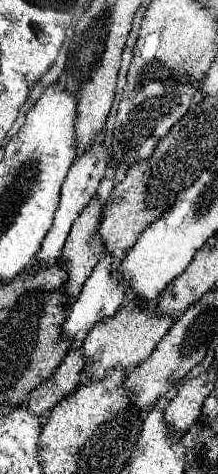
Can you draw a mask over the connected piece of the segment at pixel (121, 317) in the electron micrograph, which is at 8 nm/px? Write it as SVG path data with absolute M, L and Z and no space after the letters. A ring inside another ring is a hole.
M122 306L110 320L98 322L98 326L94 326L94 330L90 330L90 334L84 340L86 376L102 378L102 376L106 376L106 372L110 368L122 366L124 370L132 370L140 362L144 362L152 354L154 346L162 340L162 336L172 326L170 318L150 318L150 314L154 314L154 306L150 306L150 308L146 306L146 310L142 310L142 312L126 310L126 306Z

